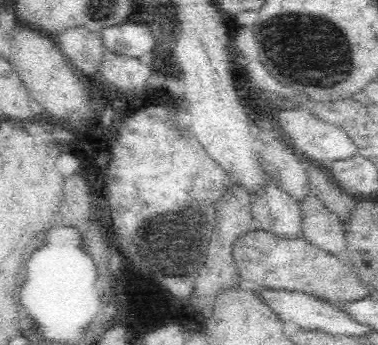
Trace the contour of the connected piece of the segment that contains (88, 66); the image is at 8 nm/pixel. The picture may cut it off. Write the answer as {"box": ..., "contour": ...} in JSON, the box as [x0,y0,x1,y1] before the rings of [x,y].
{"box":[53,25,103,75],"contour":[[[72,25],[60,29],[53,38],[73,68],[88,75],[98,74],[97,64],[102,55],[103,45],[100,32],[92,31],[83,25]]]}

